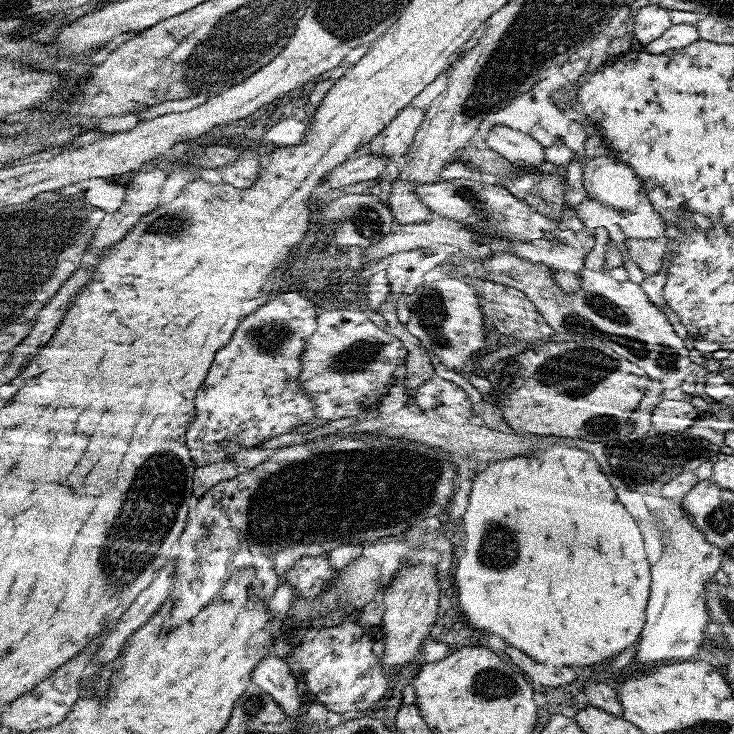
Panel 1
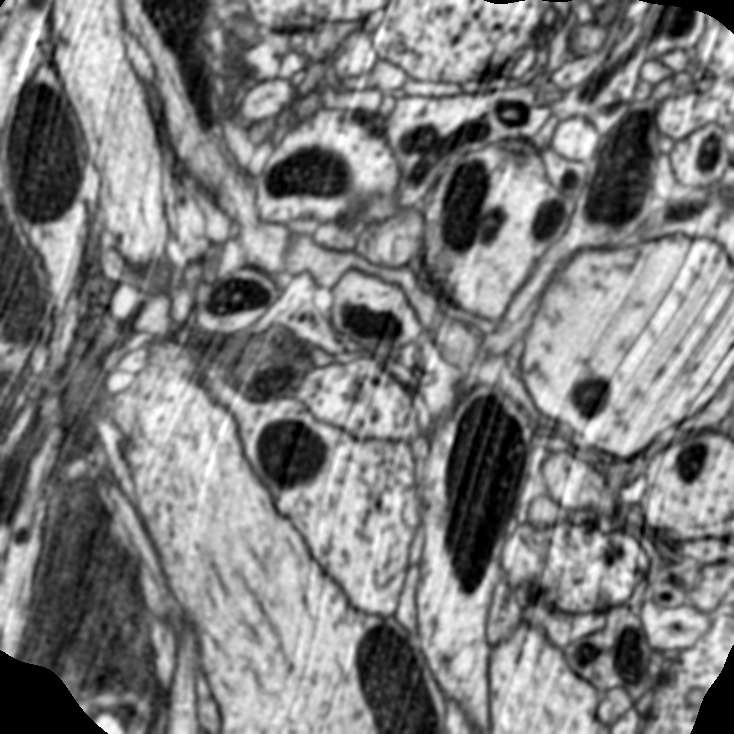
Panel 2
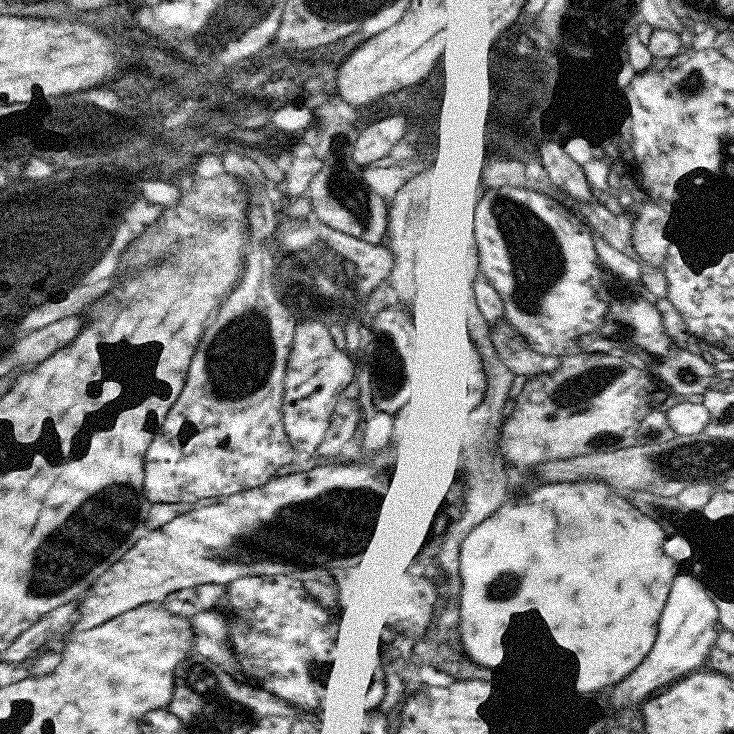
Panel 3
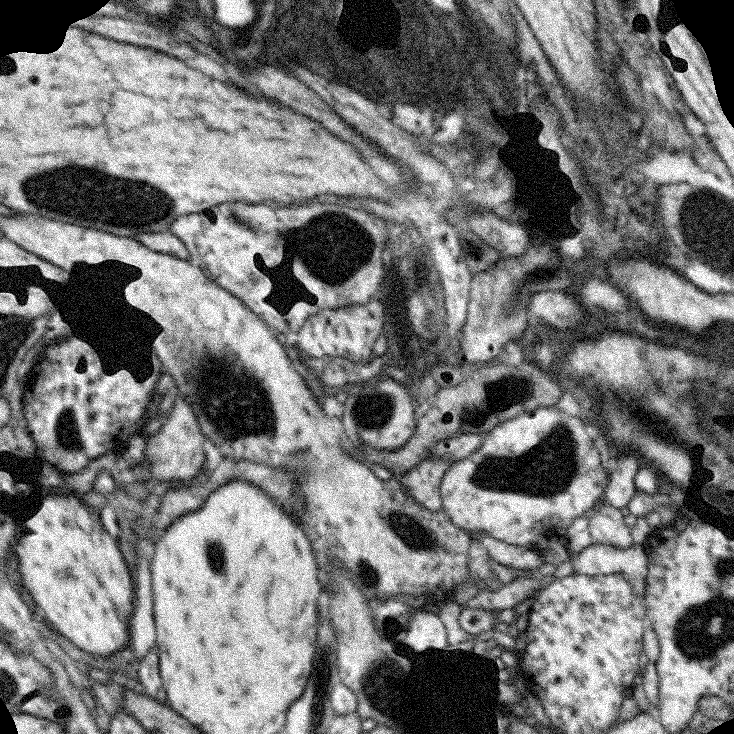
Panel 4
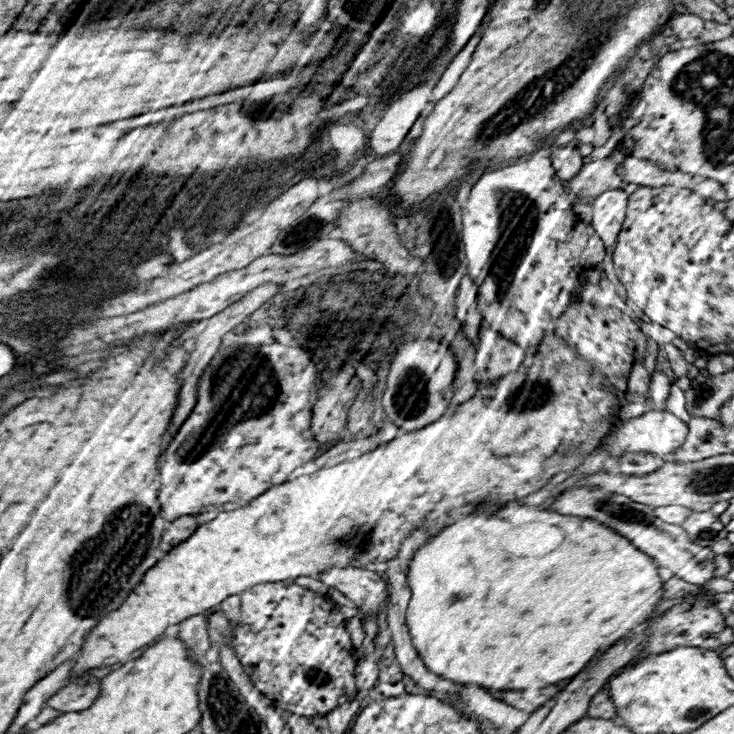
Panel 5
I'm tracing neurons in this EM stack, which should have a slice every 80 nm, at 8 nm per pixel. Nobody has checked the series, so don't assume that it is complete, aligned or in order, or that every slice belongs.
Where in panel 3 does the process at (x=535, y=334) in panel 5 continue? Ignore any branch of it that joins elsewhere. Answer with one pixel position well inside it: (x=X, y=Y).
(x=541, y=264)

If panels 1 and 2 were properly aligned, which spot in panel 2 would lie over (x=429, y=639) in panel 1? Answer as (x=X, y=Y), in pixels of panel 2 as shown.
(x=623, y=492)

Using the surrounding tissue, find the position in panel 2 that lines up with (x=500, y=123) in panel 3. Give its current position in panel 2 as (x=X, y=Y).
(x=212, y=145)

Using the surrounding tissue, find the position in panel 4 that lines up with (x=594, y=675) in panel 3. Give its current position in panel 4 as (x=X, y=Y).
(x=181, y=691)

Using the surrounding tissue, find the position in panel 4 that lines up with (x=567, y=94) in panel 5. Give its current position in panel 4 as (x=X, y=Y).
(x=680, y=463)

